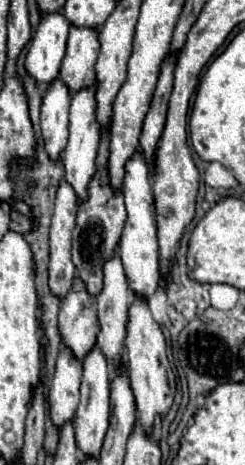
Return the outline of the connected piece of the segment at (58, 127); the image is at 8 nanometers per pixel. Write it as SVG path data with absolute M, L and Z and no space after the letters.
M57 78L43 96L41 104L41 134L45 142L45 152L51 160L59 160L67 144L67 124L69 124L69 104L71 94Z

